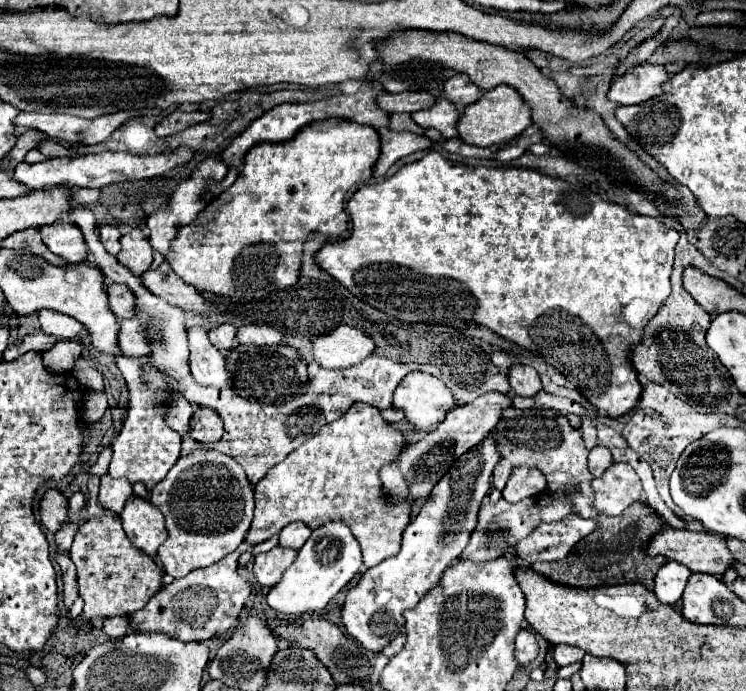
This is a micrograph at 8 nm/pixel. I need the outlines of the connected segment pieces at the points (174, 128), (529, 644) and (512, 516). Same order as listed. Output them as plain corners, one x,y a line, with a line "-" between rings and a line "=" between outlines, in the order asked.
173,110
171,114
167,114
159,124
155,124
155,134
157,136
171,136
177,134
193,124
205,122
209,118
209,112
201,112
201,110
193,110
193,112
183,112
183,110
=
521,630
517,634
517,644
515,644
515,660
519,662
521,668
529,666
535,658
537,658
537,652
539,652
539,644
535,640
535,632
531,630
=
541,492
533,498
525,498
517,504
509,504
503,498
499,502
489,502
485,500
481,504
479,510
479,522
469,538
467,548
463,550
463,554
459,558
463,560
471,560
471,562
483,562
483,560
493,560
503,556
509,548
515,546
515,542
519,542
521,538
525,538
533,526
537,526
537,522
555,522
561,520
565,516
569,516
573,510
569,506
567,498
561,498
561,494
549,494
549,492

